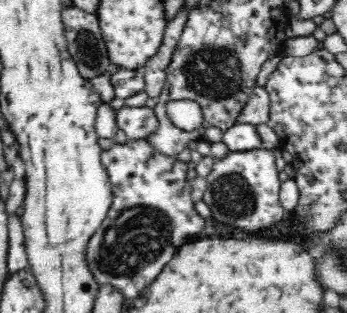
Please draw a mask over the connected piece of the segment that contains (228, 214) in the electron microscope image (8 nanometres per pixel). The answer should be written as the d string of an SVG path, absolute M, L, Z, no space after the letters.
M264 148L230 152L224 158L215 159L212 170L205 177L208 188L203 194L213 220L244 232L258 232L280 222L286 211L279 200L281 181L275 160L273 149Z

